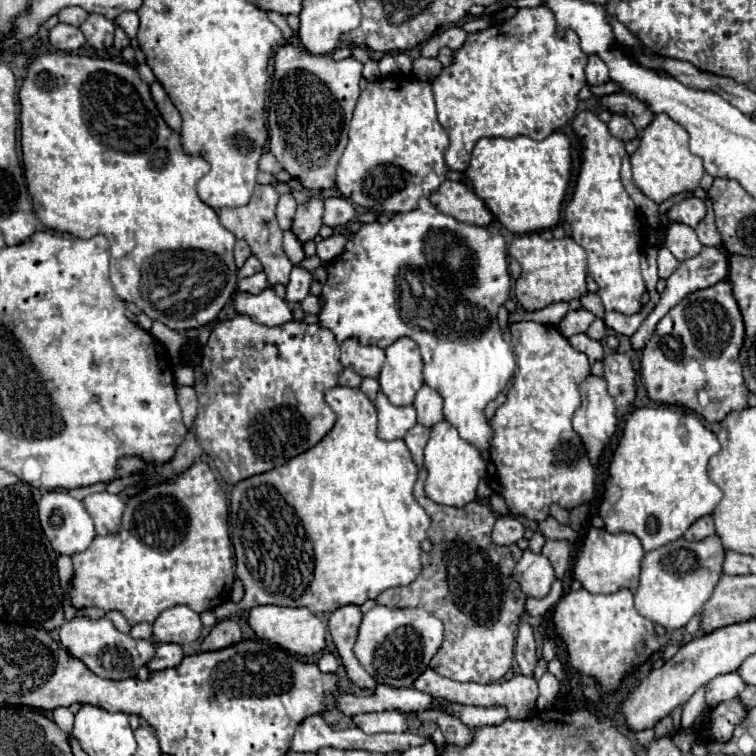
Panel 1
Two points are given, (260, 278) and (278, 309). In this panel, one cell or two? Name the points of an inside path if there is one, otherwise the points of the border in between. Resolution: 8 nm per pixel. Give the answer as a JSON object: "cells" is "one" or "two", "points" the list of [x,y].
{"cells":"two","points":[[237,292],[247,292],[248,294],[256,295],[260,294],[260,292],[263,292],[264,290],[266,290],[266,288],[269,287]]}

